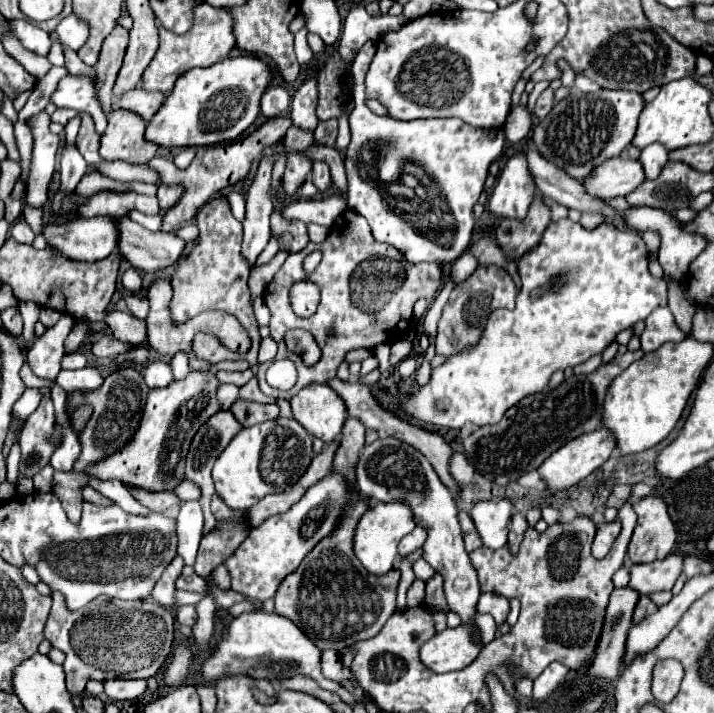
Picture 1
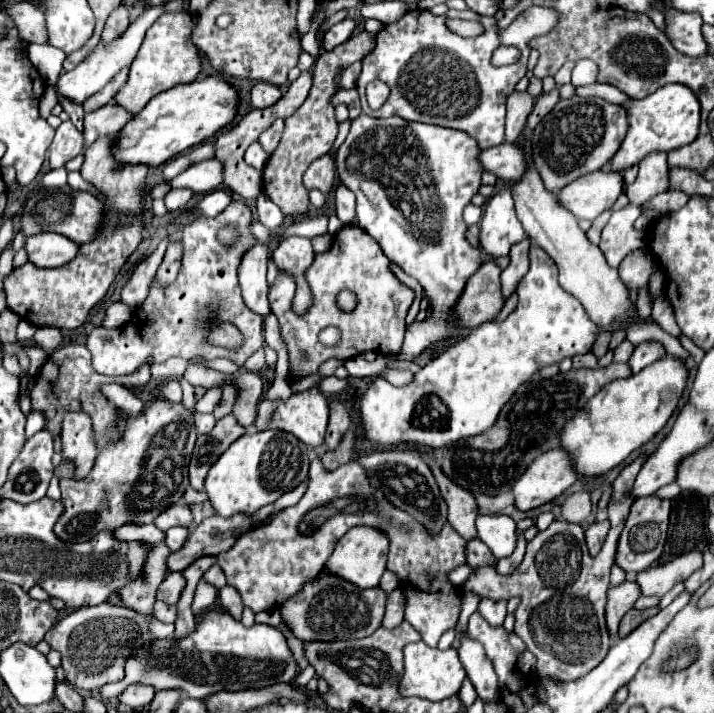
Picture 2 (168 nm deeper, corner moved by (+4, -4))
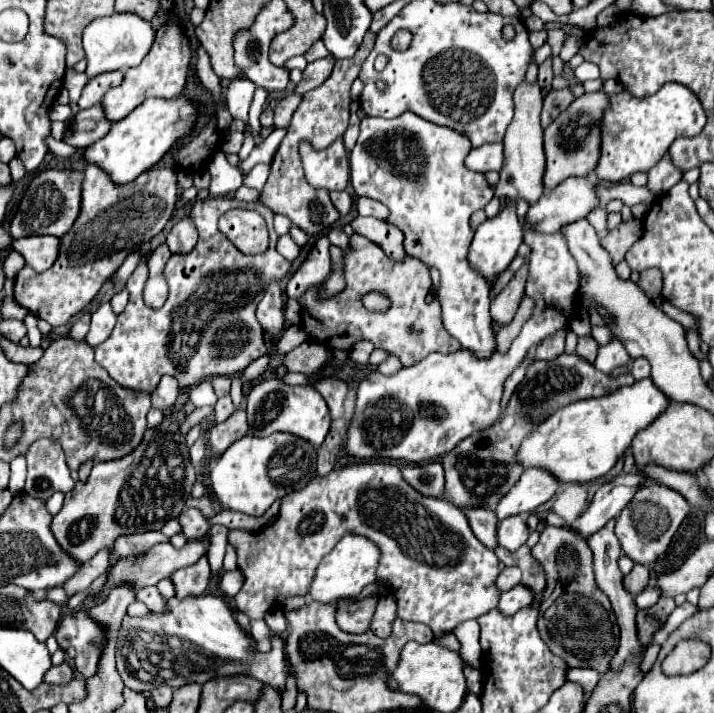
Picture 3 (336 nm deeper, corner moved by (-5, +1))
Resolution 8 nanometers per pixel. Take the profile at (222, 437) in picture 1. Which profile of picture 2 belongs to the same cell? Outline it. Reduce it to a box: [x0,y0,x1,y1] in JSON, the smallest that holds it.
[190,414,246,490]

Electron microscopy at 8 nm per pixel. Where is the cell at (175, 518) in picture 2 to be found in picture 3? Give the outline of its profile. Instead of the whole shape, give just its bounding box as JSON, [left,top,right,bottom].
[177,507,211,539]

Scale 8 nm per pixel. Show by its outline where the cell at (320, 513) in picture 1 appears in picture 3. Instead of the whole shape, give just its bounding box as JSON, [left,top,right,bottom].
[229,461,499,639]

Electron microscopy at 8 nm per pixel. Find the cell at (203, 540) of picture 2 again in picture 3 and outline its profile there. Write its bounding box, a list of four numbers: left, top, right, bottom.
[105,535,211,589]

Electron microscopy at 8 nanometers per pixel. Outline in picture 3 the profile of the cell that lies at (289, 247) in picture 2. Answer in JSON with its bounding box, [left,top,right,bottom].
[287,237,331,297]

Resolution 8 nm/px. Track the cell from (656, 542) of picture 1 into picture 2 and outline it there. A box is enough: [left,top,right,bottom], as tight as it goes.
[616,494,672,574]

